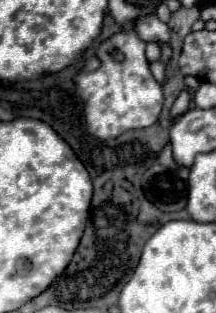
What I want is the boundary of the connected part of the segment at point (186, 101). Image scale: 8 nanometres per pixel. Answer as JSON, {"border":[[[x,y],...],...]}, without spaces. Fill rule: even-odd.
{"border":[[[182,91],[180,95],[178,95],[178,99],[176,99],[176,103],[172,105],[172,109],[170,109],[170,113],[172,113],[172,117],[178,117],[178,115],[182,115],[182,113],[186,113],[188,111],[188,107],[190,107],[190,91]]]}

